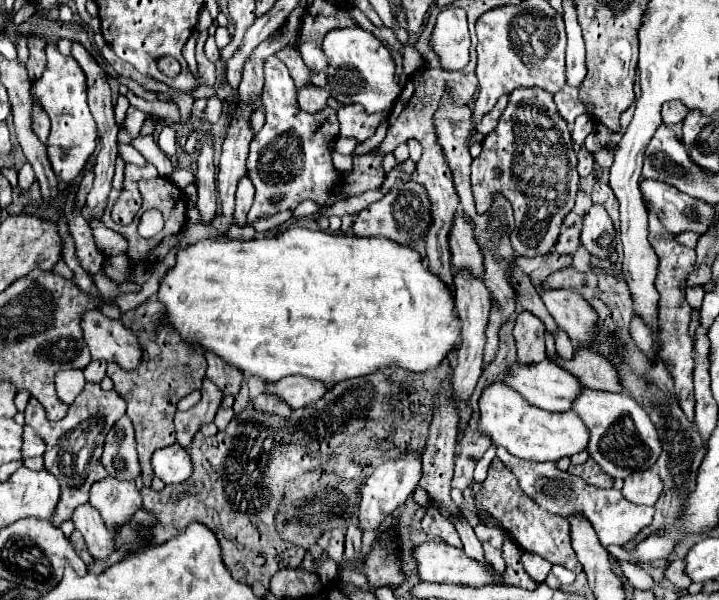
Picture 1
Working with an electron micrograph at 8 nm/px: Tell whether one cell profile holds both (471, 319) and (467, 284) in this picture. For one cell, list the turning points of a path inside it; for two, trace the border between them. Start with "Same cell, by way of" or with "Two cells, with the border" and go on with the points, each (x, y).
Same cell, by way of (475, 302)

